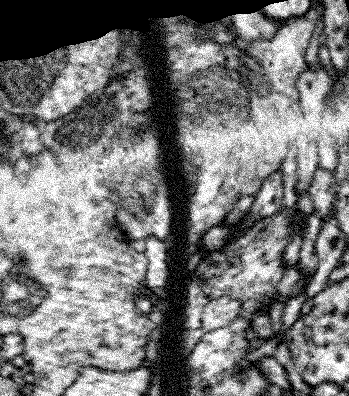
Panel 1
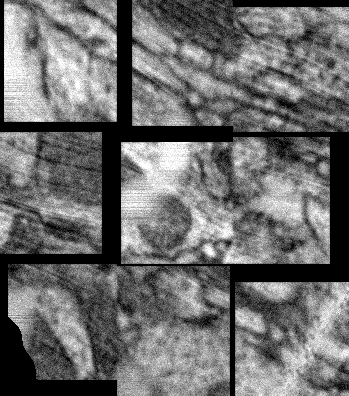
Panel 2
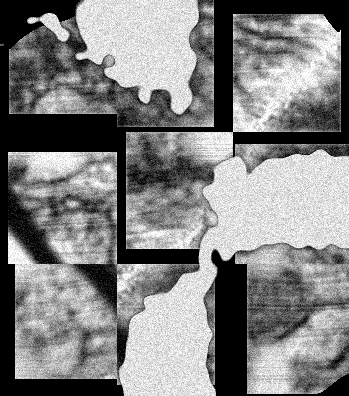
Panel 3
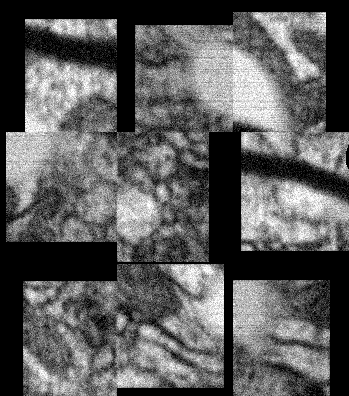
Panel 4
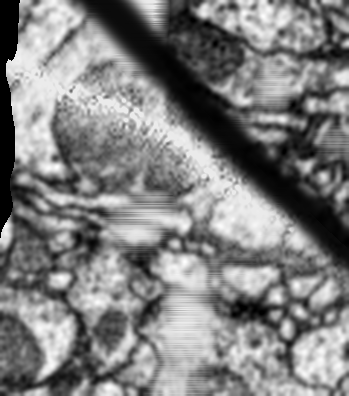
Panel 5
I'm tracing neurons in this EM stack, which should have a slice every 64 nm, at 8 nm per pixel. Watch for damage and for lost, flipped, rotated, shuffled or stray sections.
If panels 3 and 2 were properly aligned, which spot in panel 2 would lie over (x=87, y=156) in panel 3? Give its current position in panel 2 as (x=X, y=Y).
(x=309, y=194)

